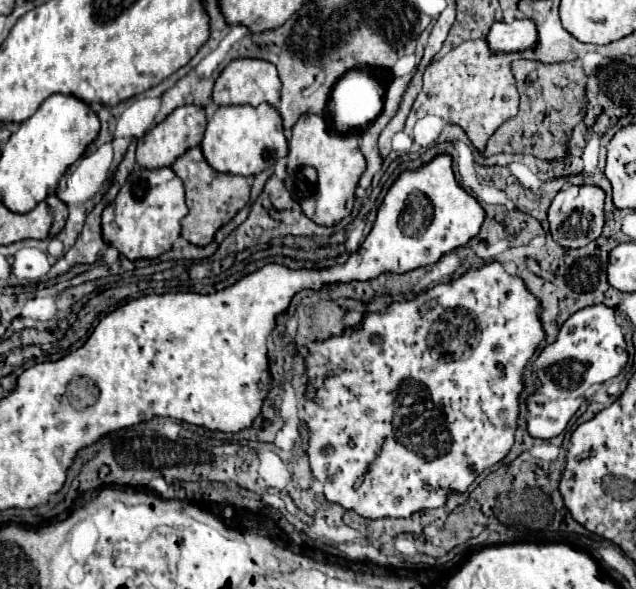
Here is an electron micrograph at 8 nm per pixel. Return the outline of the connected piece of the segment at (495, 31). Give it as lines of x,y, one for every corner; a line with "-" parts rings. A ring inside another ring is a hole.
528,19
512,21
510,25
498,21
490,27
486,43
492,53
520,53
536,43
536,25

